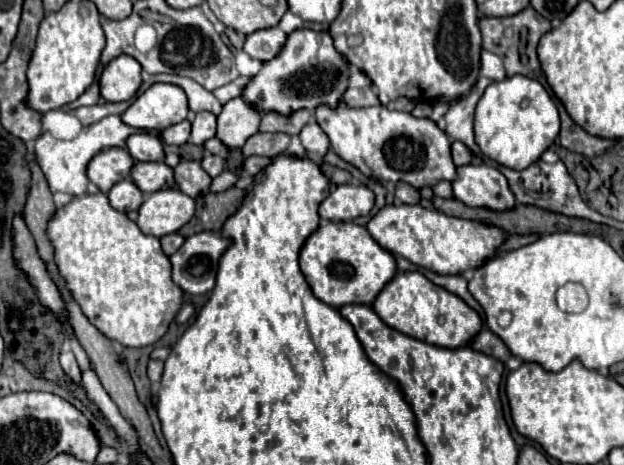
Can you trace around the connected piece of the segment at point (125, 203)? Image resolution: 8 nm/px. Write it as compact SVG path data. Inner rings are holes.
M122 180L114 184L114 188L108 192L108 198L110 198L110 204L120 212L138 210L140 204L144 202L144 194L132 180Z

